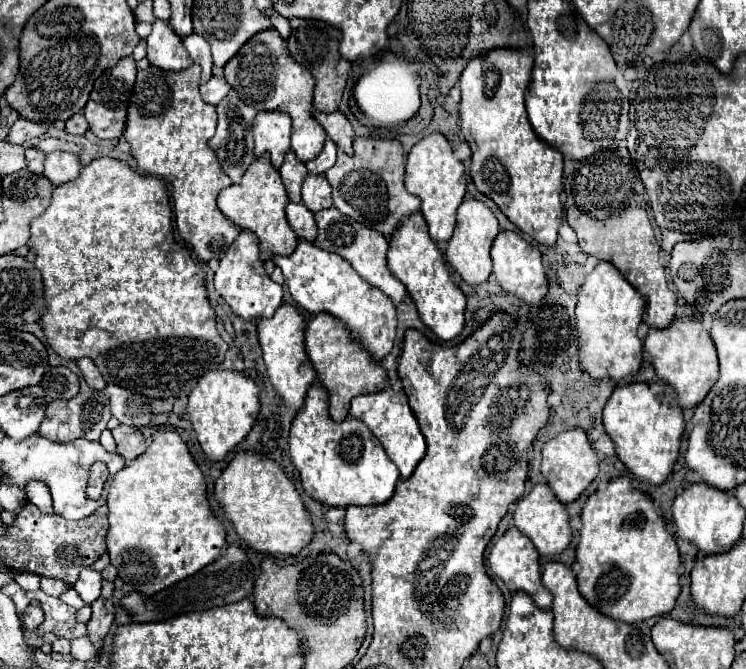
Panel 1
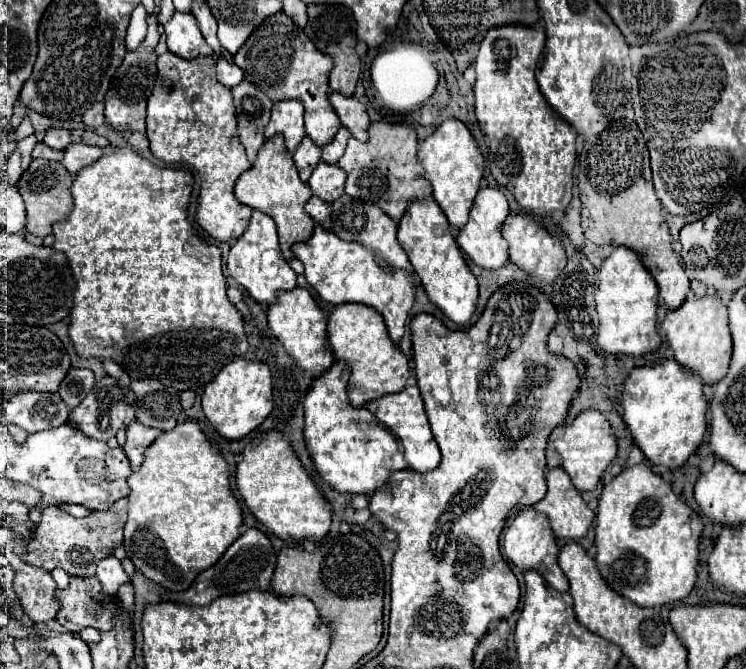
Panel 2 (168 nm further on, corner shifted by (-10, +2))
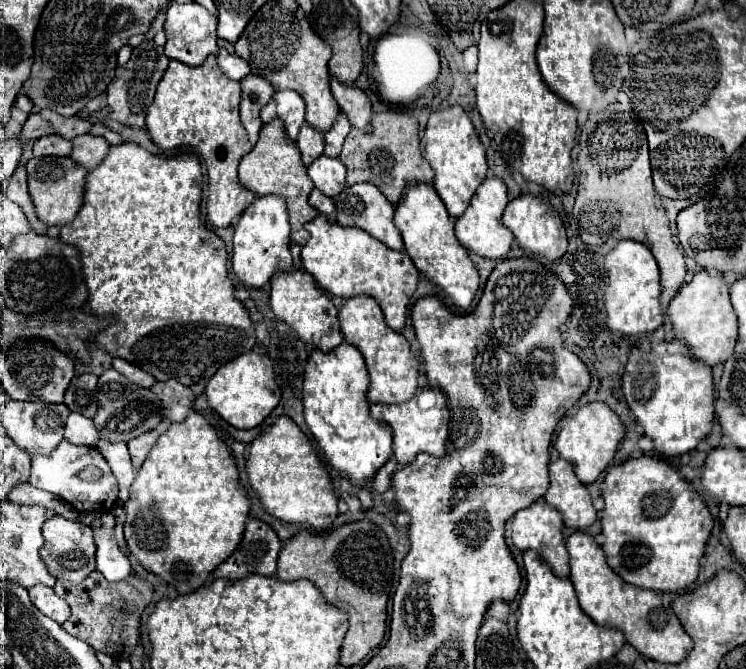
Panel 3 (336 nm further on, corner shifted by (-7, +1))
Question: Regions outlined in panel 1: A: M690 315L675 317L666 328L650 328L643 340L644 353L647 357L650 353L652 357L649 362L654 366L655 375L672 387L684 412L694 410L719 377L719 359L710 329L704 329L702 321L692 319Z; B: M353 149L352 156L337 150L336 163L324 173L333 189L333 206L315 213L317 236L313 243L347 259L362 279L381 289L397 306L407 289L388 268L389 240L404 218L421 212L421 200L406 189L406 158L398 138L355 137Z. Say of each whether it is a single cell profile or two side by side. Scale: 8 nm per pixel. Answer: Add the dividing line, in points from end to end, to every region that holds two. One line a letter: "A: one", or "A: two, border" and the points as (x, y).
A: one
B: two, border (333, 206), (355, 220), (378, 230), (388, 240)

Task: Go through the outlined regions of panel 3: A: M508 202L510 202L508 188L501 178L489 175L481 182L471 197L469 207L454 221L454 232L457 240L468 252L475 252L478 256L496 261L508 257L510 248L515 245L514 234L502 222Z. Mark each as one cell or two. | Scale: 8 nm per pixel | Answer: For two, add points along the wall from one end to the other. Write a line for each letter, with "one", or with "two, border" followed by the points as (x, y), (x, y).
A: one

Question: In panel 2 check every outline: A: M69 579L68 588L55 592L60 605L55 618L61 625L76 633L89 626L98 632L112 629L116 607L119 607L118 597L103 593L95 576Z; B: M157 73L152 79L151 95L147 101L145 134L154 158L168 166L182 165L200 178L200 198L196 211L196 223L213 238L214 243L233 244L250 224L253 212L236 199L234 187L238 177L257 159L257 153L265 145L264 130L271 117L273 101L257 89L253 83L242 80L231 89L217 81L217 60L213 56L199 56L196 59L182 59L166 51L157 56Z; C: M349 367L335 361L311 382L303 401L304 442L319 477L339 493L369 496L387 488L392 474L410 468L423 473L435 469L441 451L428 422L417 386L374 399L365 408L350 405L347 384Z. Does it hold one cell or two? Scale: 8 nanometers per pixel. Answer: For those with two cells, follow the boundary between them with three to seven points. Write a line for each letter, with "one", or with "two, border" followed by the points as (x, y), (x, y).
A: one
B: two, border (231, 90), (230, 94), (236, 121), (236, 137), (242, 145), (247, 161), (250, 164)
C: two, border (364, 408), (398, 439), (402, 448), (403, 458), (408, 467)

